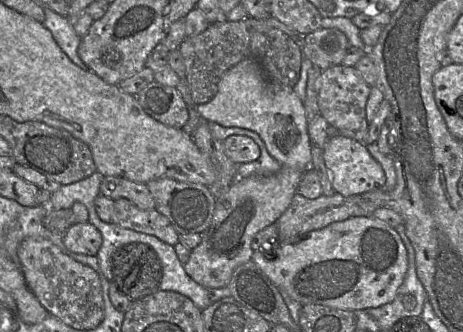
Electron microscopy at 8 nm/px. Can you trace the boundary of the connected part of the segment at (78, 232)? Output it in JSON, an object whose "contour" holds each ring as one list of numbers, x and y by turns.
{"contour":[[90,222,74,223,63,235,63,242,72,252,96,256,102,245,102,235]]}

